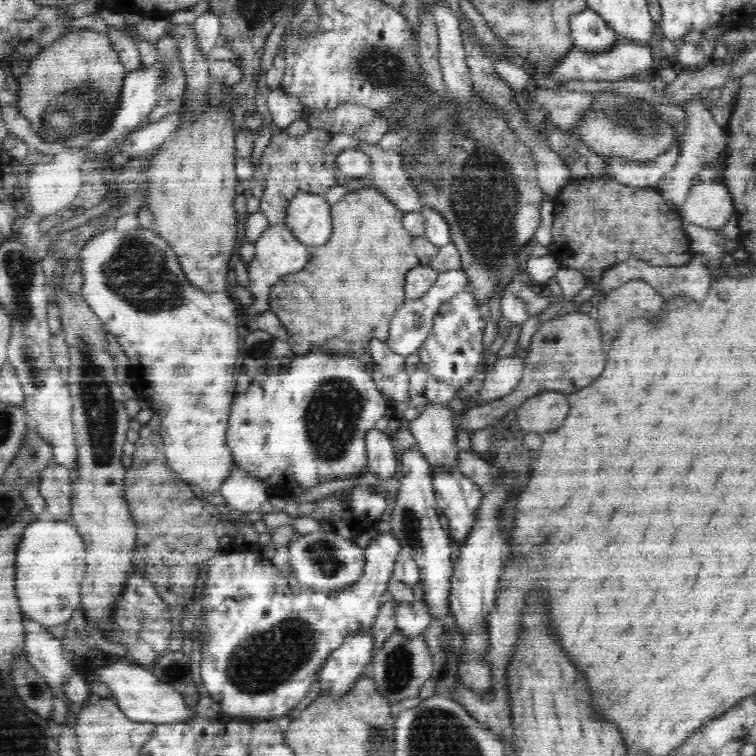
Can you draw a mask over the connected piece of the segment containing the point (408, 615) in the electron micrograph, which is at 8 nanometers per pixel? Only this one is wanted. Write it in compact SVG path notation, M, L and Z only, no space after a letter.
M424 598L408 604L402 604L396 600L394 600L394 603L396 603L396 606L394 606L396 629L405 638L420 636L432 622L432 615L428 611L428 605L426 605Z

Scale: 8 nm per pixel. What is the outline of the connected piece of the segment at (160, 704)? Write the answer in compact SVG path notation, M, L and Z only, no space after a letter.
M118 661L96 669L92 678L107 685L111 690L111 696L118 702L119 709L123 711L124 716L134 722L150 722L158 726L164 723L188 721L194 714L184 703L182 695L171 684L158 681L150 667L146 665Z

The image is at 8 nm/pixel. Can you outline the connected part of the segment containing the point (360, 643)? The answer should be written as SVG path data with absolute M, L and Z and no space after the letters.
M352 634L332 653L321 668L320 690L335 700L346 694L363 674L374 654L374 636Z

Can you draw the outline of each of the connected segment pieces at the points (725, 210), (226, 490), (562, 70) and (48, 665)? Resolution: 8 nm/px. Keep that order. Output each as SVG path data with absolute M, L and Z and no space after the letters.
M697 180L688 192L688 198L680 206L679 213L693 225L721 229L736 212L733 198L724 183L704 183Z
M236 466L219 491L226 504L240 513L259 511L262 503L270 500L267 486Z
M626 39L616 41L616 44L604 54L586 54L574 46L571 53L552 70L552 80L559 83L570 80L618 81L632 74L644 75L652 67L651 49L652 45L640 45L638 42L631 42Z
M26 616L23 617L23 627L28 662L44 677L52 692L63 694L67 706L72 706L76 702L65 696L63 686L67 678L79 673L80 668L74 667L68 661L62 642L54 638L47 627Z

